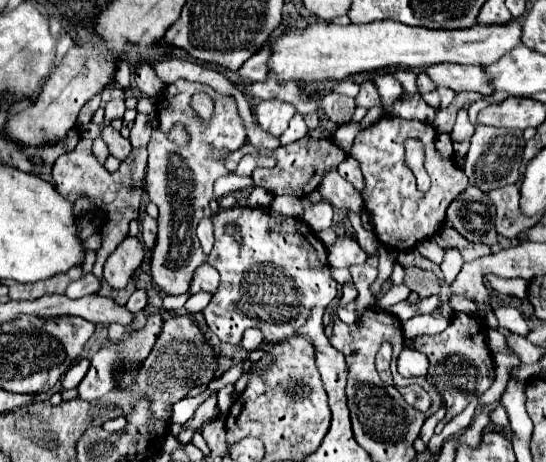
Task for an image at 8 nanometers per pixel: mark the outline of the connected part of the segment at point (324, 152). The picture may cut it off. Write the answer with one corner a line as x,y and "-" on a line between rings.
317,127
313,131
309,131
303,139
291,143
291,145
281,145
275,151
267,153
271,157
277,159
275,167
257,167
253,171
253,181
255,185
263,187
267,193
273,195
295,195
295,197
303,197
309,195
311,191
317,189
317,185
321,183
323,175
333,167
339,165
343,161
343,153
333,145
331,141
331,133
325,131
323,127

